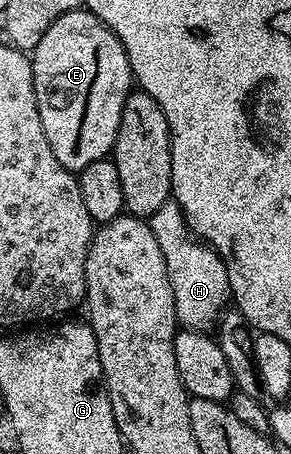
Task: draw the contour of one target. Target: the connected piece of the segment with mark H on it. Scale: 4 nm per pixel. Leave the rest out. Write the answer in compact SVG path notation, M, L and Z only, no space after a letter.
M173 200L161 204L149 221L153 236L157 236L157 245L161 247L161 256L165 256L165 268L173 284L178 325L188 330L210 331L218 323L219 315L228 309L231 298L229 276L221 256L206 242L189 236L183 220L183 209Z

